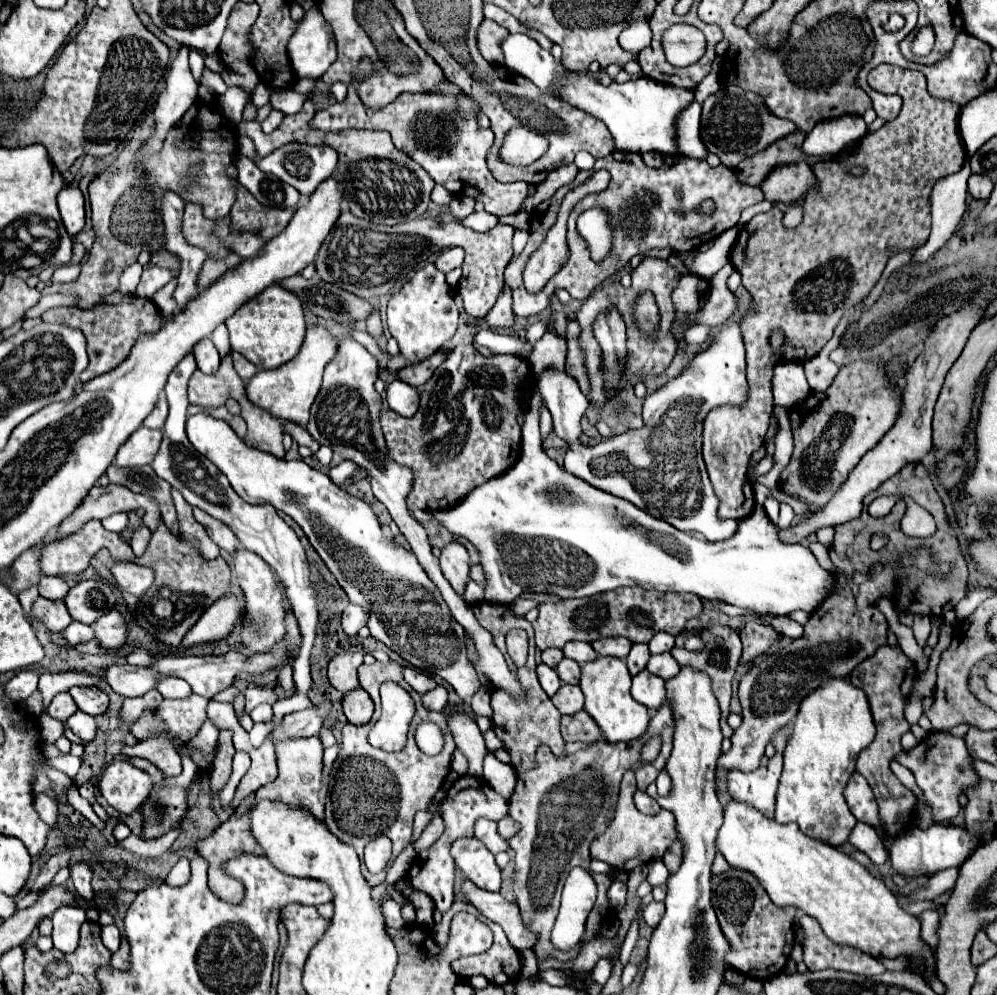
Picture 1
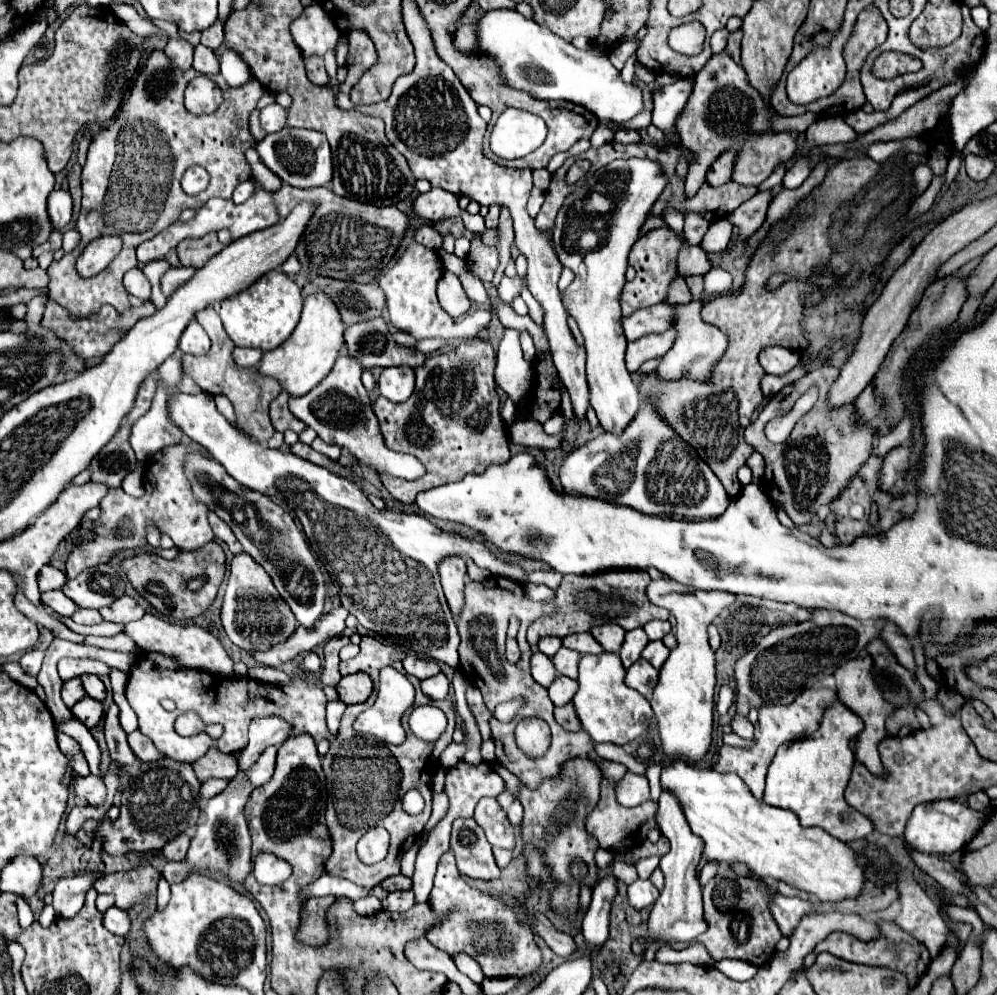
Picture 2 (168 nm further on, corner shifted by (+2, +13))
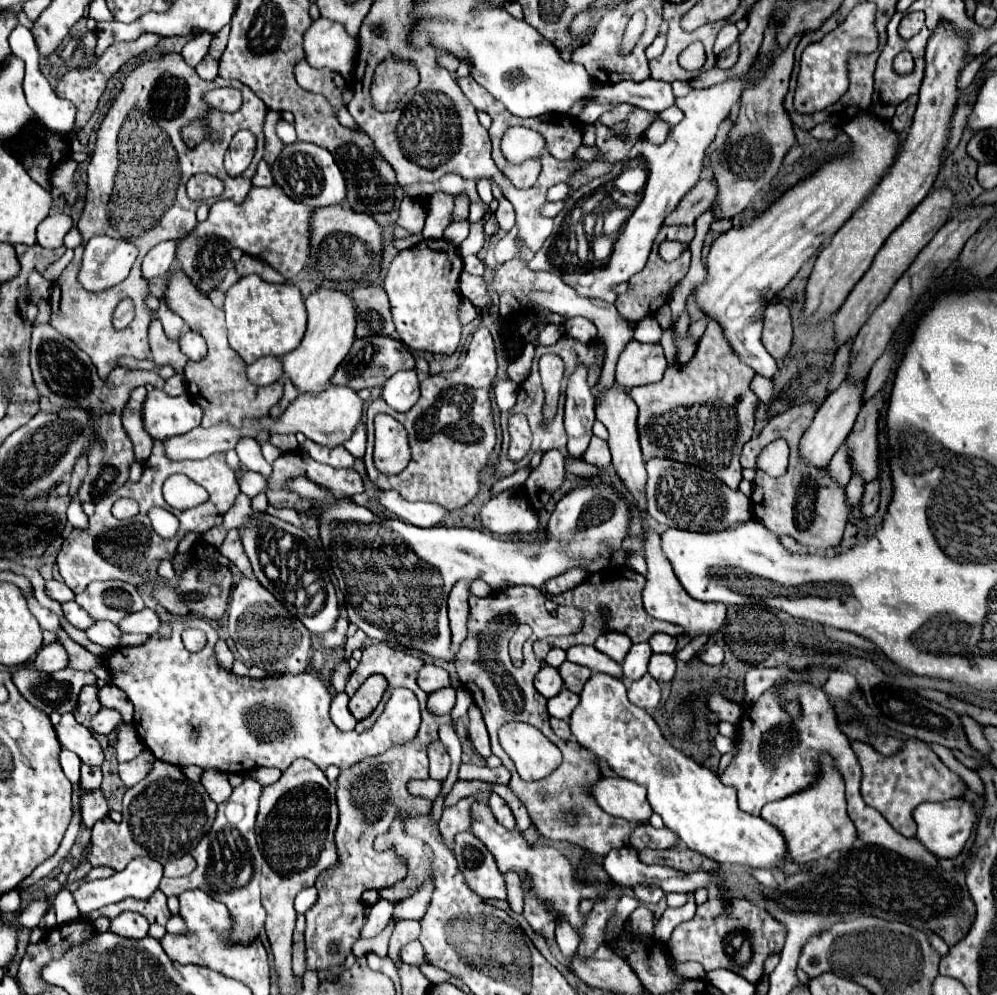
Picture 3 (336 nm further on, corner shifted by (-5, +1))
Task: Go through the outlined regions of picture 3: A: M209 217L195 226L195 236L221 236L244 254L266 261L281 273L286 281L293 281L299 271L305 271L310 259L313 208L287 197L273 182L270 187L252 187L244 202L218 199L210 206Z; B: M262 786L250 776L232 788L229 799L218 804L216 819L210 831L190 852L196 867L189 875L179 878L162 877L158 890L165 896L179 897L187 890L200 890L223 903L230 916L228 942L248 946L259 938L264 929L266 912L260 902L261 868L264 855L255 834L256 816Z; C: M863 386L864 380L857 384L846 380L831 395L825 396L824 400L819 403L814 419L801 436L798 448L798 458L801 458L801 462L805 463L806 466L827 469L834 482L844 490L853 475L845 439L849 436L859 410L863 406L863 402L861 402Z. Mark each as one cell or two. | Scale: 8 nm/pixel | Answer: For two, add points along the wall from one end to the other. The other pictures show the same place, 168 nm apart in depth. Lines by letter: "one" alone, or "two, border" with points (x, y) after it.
A: one
B: one
C: two, border (844, 441), (832, 454), (827, 468)

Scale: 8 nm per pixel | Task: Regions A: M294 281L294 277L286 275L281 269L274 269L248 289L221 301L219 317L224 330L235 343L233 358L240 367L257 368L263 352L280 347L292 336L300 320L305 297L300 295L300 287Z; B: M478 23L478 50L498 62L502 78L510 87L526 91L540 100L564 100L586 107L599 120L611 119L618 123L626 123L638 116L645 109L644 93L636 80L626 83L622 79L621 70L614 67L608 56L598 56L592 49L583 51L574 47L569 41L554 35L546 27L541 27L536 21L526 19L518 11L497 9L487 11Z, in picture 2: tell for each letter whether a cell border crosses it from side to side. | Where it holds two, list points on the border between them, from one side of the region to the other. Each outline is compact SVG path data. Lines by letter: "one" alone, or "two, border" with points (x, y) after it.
A: two, border (235, 346), (255, 347), (262, 352)
B: one

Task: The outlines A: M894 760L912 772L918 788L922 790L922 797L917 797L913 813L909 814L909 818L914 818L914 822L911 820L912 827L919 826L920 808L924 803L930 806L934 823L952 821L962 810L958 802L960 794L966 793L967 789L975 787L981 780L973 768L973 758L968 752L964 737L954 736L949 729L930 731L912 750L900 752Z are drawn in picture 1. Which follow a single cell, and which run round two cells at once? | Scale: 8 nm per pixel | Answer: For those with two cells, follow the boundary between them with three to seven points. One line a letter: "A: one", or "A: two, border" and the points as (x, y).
A: one

